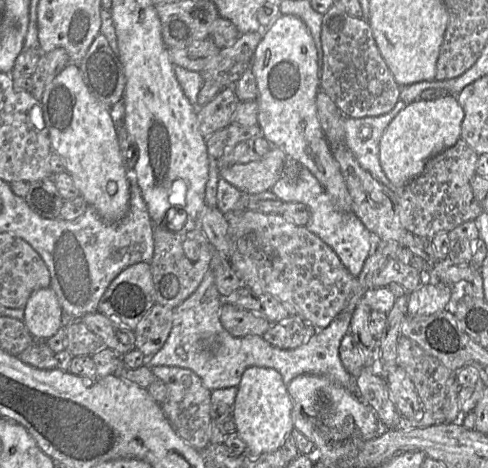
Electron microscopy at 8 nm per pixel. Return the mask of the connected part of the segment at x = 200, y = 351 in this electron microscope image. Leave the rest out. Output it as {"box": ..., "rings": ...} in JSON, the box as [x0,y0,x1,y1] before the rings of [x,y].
{"box":[145,271,360,398],"rings":[[[208,271],[206,273],[204,279],[202,280],[200,285],[196,289],[196,291],[191,296],[189,296],[185,301],[183,301],[180,305],[178,305],[176,308],[173,309],[173,322],[172,322],[172,328],[170,330],[170,333],[169,333],[165,343],[163,344],[163,346],[159,349],[159,351],[156,352],[151,358],[146,358],[146,364],[145,365],[149,368],[152,368],[154,366],[177,366],[177,367],[182,367],[182,368],[188,368],[191,371],[193,371],[201,379],[204,386],[211,391],[215,390],[215,389],[222,389],[222,388],[228,388],[228,387],[238,387],[238,385],[240,384],[243,372],[248,367],[251,367],[251,366],[268,367],[268,368],[273,368],[273,369],[277,370],[281,374],[281,376],[283,378],[283,382],[286,386],[290,383],[290,381],[292,381],[295,377],[297,377],[298,375],[301,375],[301,374],[321,375],[321,376],[328,377],[329,379],[331,379],[336,384],[350,390],[358,398],[360,398],[356,394],[355,378],[344,368],[344,366],[341,362],[341,359],[340,359],[340,355],[339,355],[339,347],[340,347],[341,341],[344,338],[344,336],[350,330],[350,324],[351,324],[352,313],[353,312],[342,312],[342,313],[340,313],[331,322],[331,324],[329,326],[327,326],[324,329],[317,329],[316,334],[306,344],[303,344],[303,345],[301,345],[301,346],[299,346],[295,349],[280,349],[280,348],[275,347],[275,346],[271,345],[270,343],[268,343],[266,340],[263,339],[262,336],[234,337],[233,335],[231,335],[223,327],[223,325],[220,322],[219,311],[220,311],[220,307],[222,306],[222,304],[223,304],[223,298],[221,297],[221,295],[219,294],[219,292],[216,288],[214,276],[213,276],[212,272]]]}

